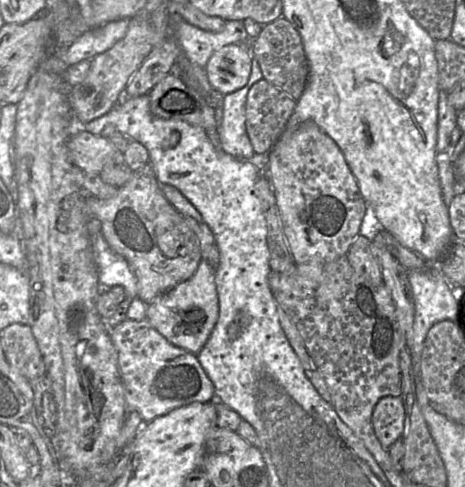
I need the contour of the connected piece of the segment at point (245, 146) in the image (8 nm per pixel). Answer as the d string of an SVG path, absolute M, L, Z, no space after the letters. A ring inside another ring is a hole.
M252 86L226 94L223 102L223 116L218 128L221 149L242 160L251 160L255 155L246 130L246 100Z

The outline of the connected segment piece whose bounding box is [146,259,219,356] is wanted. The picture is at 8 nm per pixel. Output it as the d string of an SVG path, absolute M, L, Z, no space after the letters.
M202 259L194 275L159 295L147 306L147 320L171 344L194 355L207 343L219 318L216 269Z

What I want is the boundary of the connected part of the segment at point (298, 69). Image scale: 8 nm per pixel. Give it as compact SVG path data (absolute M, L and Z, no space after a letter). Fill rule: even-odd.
M284 17L264 25L260 35L250 43L252 58L255 57L263 79L284 91L295 102L299 100L308 80L308 62L298 31Z

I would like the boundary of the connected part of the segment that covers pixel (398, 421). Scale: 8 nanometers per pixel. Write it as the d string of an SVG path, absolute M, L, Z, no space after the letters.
M401 398L380 399L373 408L371 423L376 438L387 451L403 434L404 406Z

